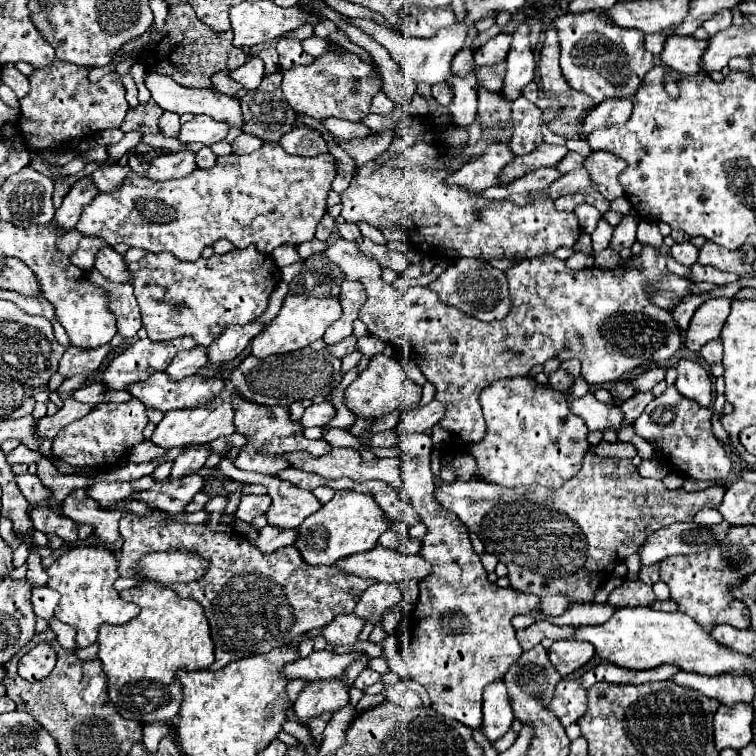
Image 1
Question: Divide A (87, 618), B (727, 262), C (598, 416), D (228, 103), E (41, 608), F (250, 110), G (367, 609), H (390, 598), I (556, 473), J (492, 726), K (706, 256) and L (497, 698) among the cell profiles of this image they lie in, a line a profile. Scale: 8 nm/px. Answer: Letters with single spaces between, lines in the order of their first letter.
A
B K
C
D
E
F
G H
I
J L

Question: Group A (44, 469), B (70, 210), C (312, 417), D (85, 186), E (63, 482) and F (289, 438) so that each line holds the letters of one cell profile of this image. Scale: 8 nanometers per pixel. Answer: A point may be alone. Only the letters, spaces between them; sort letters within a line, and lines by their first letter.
A E
B D
C
F

